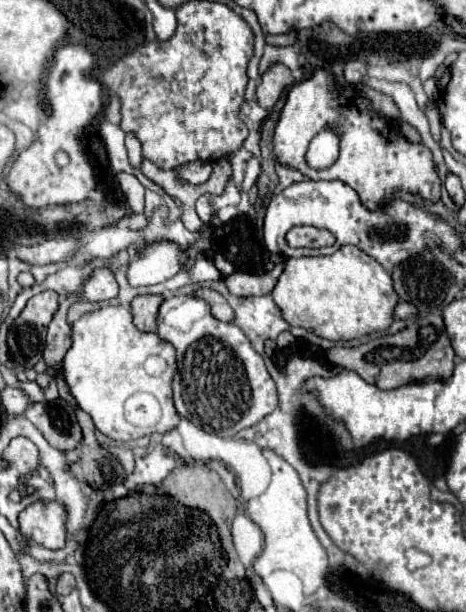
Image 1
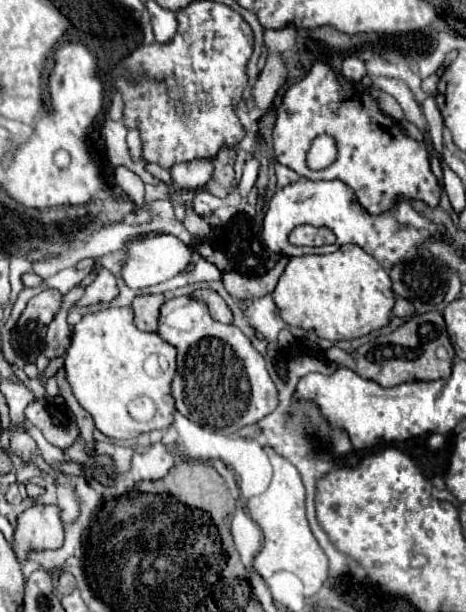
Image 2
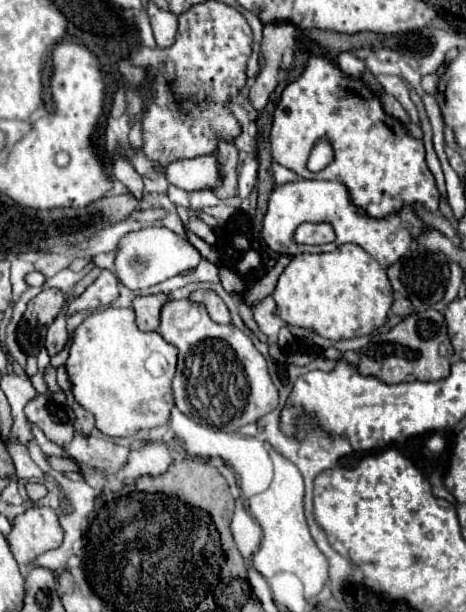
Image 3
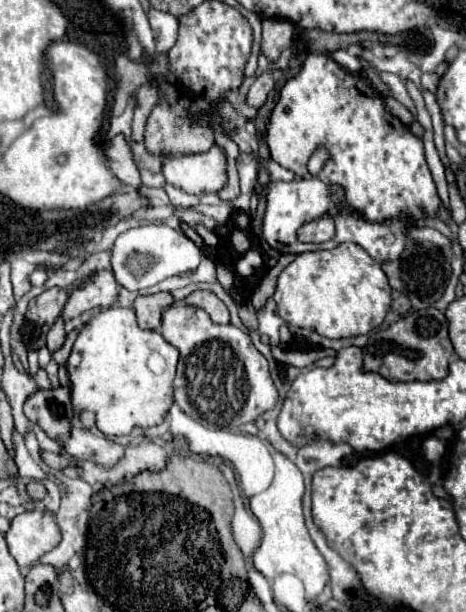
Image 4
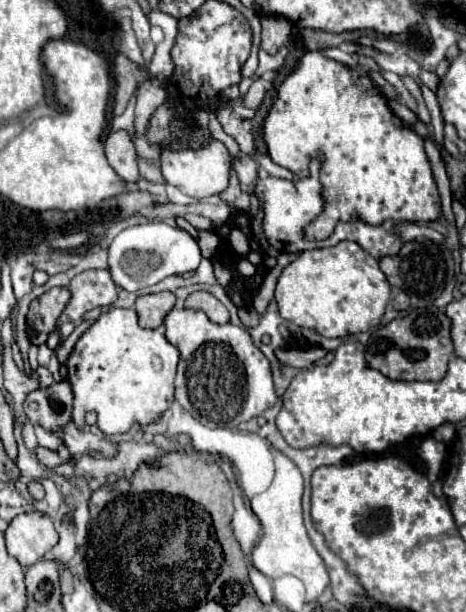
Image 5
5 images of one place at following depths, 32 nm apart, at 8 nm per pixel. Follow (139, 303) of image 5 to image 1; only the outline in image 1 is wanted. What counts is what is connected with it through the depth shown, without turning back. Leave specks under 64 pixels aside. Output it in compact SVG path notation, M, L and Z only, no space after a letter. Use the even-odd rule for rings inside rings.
M136 296L132 300L132 314L134 314L134 324L142 332L156 332L156 316L158 308L162 304L162 296Z

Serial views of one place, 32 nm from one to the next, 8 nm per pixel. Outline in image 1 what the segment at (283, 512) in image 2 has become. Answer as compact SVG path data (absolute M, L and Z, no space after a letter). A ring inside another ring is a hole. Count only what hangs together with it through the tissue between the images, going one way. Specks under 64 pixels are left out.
M264 450L264 456L268 456L268 462L272 466L272 482L262 496L252 498L246 504L250 518L262 528L262 532L266 536L264 550L256 558L254 570L262 578L270 576L274 570L290 570L302 580L304 594L310 596L323 585L326 574L332 573L328 552L324 552L324 548L320 546L320 542L308 522L306 490L300 482L298 472L284 458L274 454L272 450Z

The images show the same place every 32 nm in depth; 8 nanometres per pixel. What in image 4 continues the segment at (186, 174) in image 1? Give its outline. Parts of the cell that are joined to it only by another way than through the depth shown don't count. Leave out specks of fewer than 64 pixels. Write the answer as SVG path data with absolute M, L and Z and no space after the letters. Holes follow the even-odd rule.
M214 144L210 150L206 152L198 152L198 154L170 154L163 163L163 173L168 184L194 194L194 196L202 196L202 194L214 194L218 190L222 190L226 186L228 174L226 174L226 152L222 146Z

